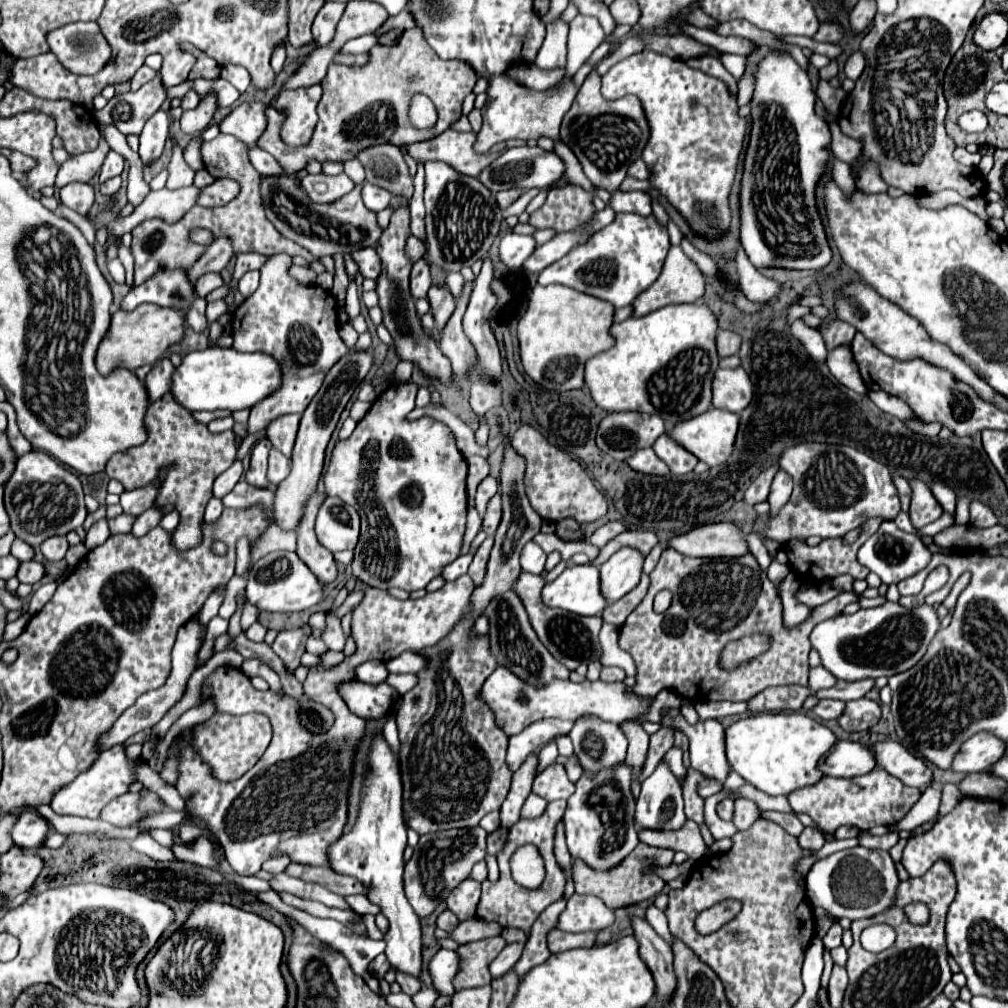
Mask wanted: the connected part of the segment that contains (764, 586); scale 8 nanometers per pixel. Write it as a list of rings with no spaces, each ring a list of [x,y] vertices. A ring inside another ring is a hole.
[[[664,549],[658,565],[650,573],[650,589],[642,603],[626,619],[618,643],[636,661],[638,675],[632,691],[642,699],[652,699],[662,689],[668,689],[690,703],[748,701],[768,687],[794,683],[806,685],[810,653],[808,635],[814,625],[842,613],[848,603],[858,603],[860,597],[877,596],[878,589],[871,587],[861,595],[840,593],[822,607],[812,609],[812,617],[808,621],[786,629],[782,623],[782,601],[776,595],[776,587],[766,577],[766,571],[760,569],[752,553],[742,557],[692,559],[674,549]],[[662,589],[670,589],[674,593],[674,601],[666,613],[658,615],[652,609],[652,599]],[[750,633],[772,635],[774,641],[770,649],[730,673],[718,669],[718,657],[724,645]]]

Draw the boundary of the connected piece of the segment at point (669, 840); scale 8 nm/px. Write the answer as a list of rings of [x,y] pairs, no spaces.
[[[686,821],[686,825],[682,829],[678,829],[678,833],[646,831],[646,833],[638,833],[638,837],[642,843],[652,845],[652,847],[684,851],[694,861],[700,861],[702,857],[710,855],[710,847],[704,843],[704,839],[700,835],[700,827],[694,821]]]

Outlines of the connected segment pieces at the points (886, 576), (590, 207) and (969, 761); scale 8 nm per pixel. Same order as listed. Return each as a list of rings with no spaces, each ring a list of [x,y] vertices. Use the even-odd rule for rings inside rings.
[[[884,521],[880,529],[858,551],[858,561],[866,565],[872,573],[876,573],[886,585],[900,583],[902,579],[912,577],[914,573],[922,571],[930,563],[930,559],[932,559],[932,551],[922,543],[922,539],[918,535],[900,531],[894,521]]]
[[[568,185],[568,187],[564,187],[564,189],[552,189],[552,191],[548,193],[546,203],[530,215],[530,221],[528,221],[528,223],[530,223],[532,227],[536,227],[536,229],[554,229],[556,233],[574,231],[574,229],[584,227],[586,223],[592,221],[592,217],[594,217],[594,213],[596,213],[596,207],[594,207],[592,199],[594,199],[594,195],[588,193],[588,191],[584,191],[584,189],[578,187],[578,185]]]
[[[978,733],[962,745],[958,757],[954,757],[954,771],[978,773],[988,771],[994,761],[1000,761],[1006,751],[1006,743],[994,737],[992,733]]]

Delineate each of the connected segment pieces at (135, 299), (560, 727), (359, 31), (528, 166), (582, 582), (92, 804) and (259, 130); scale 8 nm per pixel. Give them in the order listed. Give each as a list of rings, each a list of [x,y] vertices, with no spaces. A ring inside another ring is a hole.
[[[186,269],[158,271],[142,285],[134,287],[122,301],[122,309],[134,311],[142,303],[154,303],[158,307],[170,307],[182,311],[184,317],[190,311],[192,301],[196,299],[194,285],[188,279]]]
[[[560,719],[536,721],[534,725],[526,727],[518,737],[510,737],[510,747],[506,755],[510,771],[514,773],[538,745],[550,741],[556,735],[566,735],[572,729],[572,725],[574,725],[572,721],[560,721]]]
[[[352,1],[352,3],[348,3],[344,9],[344,15],[336,27],[334,39],[328,43],[328,47],[322,53],[332,57],[334,53],[338,53],[338,49],[346,41],[356,39],[356,37],[366,35],[366,33],[374,33],[386,19],[388,19],[386,9],[374,1]]]
[[[512,147],[506,149],[492,165],[488,165],[486,169],[480,171],[478,179],[482,181],[482,185],[486,185],[492,193],[498,193],[502,189],[510,189],[510,187],[520,187],[520,189],[532,189],[532,187],[550,187],[556,179],[560,179],[564,175],[564,163],[560,161],[560,157],[556,153],[548,153],[540,147]]]
[[[570,565],[552,583],[542,589],[542,601],[548,607],[560,607],[578,615],[600,615],[606,607],[600,595],[598,567]]]
[[[114,745],[114,747],[106,749],[100,755],[100,759],[94,763],[92,769],[82,773],[82,777],[76,777],[74,783],[70,783],[64,789],[60,789],[58,793],[54,793],[50,807],[58,815],[78,815],[78,817],[98,819],[104,805],[108,805],[116,797],[128,793],[130,785],[136,783],[136,767],[138,767],[140,761],[142,761],[140,757],[138,759],[128,759],[124,745]]]
[[[258,101],[242,103],[220,123],[220,131],[238,137],[248,147],[256,145],[256,141],[260,139],[268,123],[266,113],[264,113],[266,107],[268,107],[266,103],[258,103]]]

